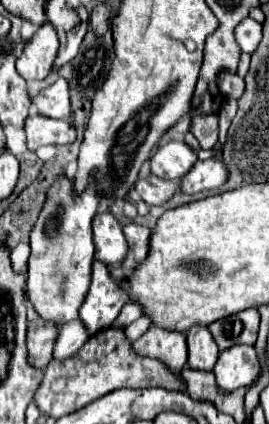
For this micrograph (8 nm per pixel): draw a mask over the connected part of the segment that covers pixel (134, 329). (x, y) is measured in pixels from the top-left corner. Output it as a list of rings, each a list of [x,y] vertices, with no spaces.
[[[142,316],[142,318],[138,318],[136,322],[128,324],[124,332],[128,334],[128,340],[130,340],[130,342],[134,342],[134,340],[138,340],[138,338],[140,338],[140,336],[150,328],[150,326],[152,326],[152,320],[150,320],[148,316]]]

